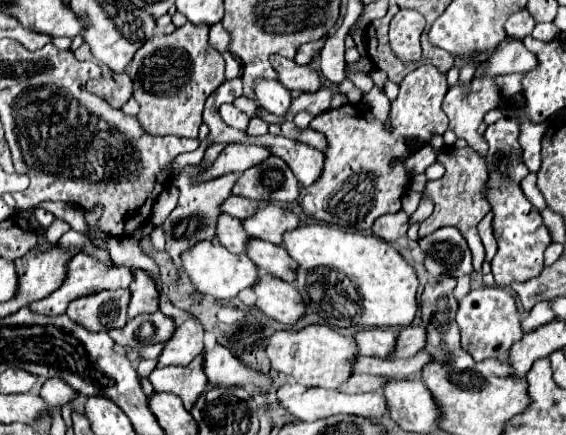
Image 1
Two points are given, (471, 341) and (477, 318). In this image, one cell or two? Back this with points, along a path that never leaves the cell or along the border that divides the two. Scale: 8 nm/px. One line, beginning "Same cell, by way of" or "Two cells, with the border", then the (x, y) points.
Same cell, by way of (480, 330)

